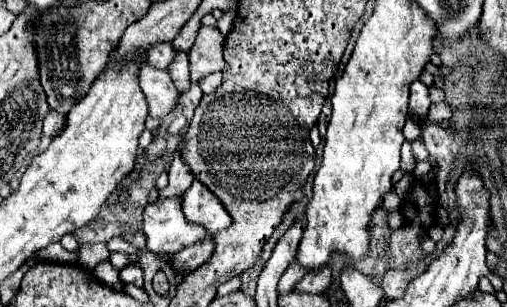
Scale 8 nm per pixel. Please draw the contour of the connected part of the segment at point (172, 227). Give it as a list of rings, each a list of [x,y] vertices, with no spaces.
[[[182,197],[158,199],[146,205],[142,231],[146,235],[146,249],[152,253],[178,253],[180,249],[210,237],[202,225],[184,219]]]

